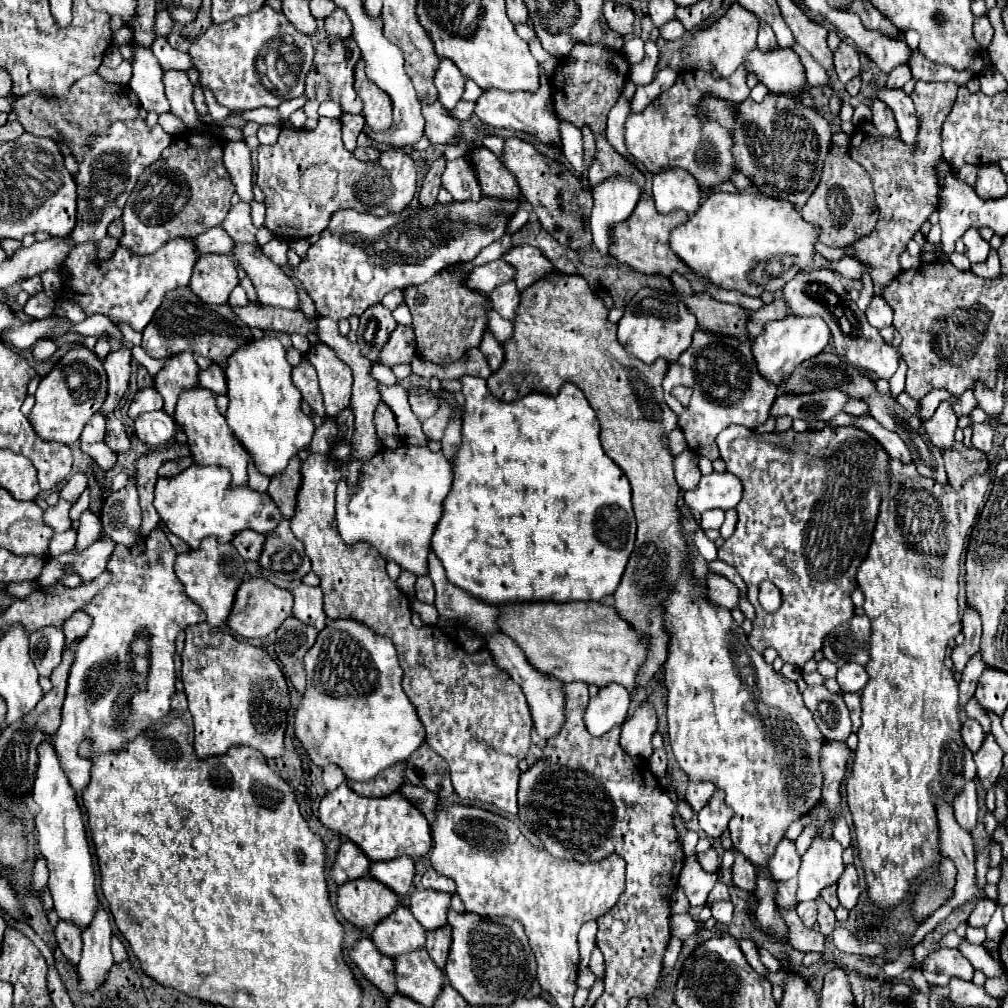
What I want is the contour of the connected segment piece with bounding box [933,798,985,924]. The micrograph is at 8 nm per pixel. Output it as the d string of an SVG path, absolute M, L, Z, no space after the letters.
M937 800L937 818L939 818L939 850L943 856L949 856L953 862L955 862L955 868L957 868L957 884L955 884L955 896L945 904L941 906L935 914L933 914L933 920L937 924L941 924L953 910L957 910L959 906L975 900L975 898L985 898L985 892L979 890L977 886L977 880L975 880L975 852L973 852L973 838L969 832L965 832L957 822L955 822L955 816L953 816L953 806L949 802L943 802Z

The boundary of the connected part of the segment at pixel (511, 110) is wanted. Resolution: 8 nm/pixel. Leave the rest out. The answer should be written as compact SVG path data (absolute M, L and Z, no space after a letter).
M539 64L539 90L537 92L503 92L499 88L485 88L483 94L475 100L475 116L493 128L503 130L515 130L515 132L527 132L533 134L543 144L553 144L561 148L561 132L559 132L559 120L555 114L547 108L549 102L549 78L543 70L543 64Z

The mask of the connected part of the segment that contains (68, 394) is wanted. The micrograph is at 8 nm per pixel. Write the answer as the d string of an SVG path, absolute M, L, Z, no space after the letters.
M75 344L49 372L37 392L35 392L35 406L29 414L29 422L35 430L35 434L45 442L61 442L71 446L79 440L83 426L89 422L89 418L101 408L105 402L105 388L107 388L107 376L103 362L81 344Z

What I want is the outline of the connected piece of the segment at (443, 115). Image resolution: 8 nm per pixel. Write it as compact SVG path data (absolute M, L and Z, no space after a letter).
M421 100L421 114L425 118L423 134L431 144L445 144L461 134L461 122L451 118L451 114L441 108L439 100L435 100L433 104Z

